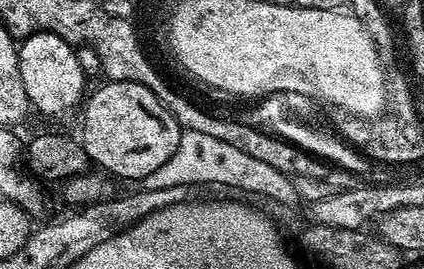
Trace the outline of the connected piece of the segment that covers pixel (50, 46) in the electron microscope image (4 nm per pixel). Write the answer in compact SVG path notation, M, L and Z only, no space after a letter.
M37 31L21 40L18 47L18 68L20 81L24 81L24 93L30 99L30 106L35 112L58 119L83 102L88 78L81 71L77 50L56 33Z

